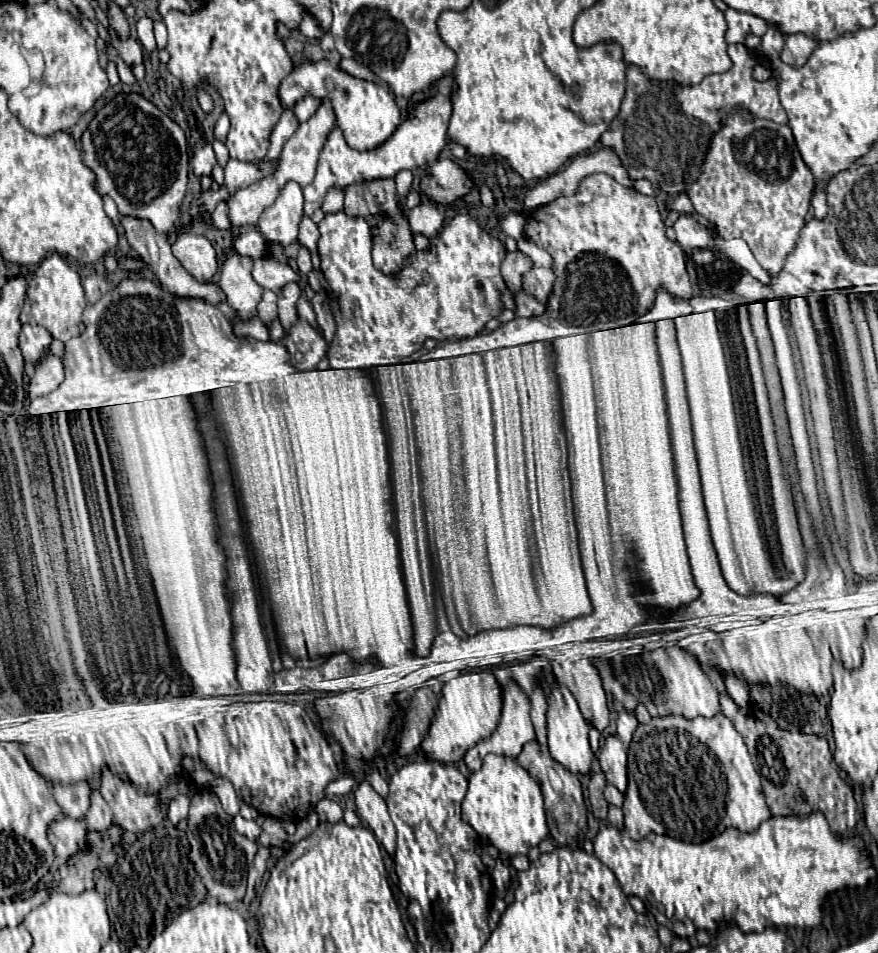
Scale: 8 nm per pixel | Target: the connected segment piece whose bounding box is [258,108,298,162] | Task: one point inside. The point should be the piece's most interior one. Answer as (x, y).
(288, 123)

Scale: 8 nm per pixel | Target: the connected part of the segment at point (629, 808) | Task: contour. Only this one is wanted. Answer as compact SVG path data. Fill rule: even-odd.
M632 778L628 782L628 790L624 794L622 812L624 812L624 832L632 840L642 840L650 832L660 835L666 833L666 828L646 812L644 802L640 800L640 794L638 794L638 786Z

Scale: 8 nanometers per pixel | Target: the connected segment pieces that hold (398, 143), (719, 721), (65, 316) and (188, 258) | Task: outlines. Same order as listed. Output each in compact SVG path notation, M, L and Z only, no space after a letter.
M444 76L434 84L434 92L422 100L422 104L412 104L408 106L408 118L396 128L396 132L378 148L358 152L350 148L344 140L344 134L340 128L334 128L328 136L328 142L324 144L318 160L318 172L312 184L304 186L304 214L312 216L316 208L322 206L324 196L328 188L332 186L350 186L358 184L360 180L376 180L376 178L394 178L400 170L410 170L416 166L424 166L428 160L434 162L438 154L446 148L448 144L448 122L450 122L450 96L454 94L454 76Z
M716 714L712 718L700 718L698 716L694 720L688 720L686 730L694 738L698 738L702 744L706 744L718 756L718 760L722 764L722 772L726 774L726 782L728 782L726 814L728 814L732 826L742 830L742 832L754 832L772 814L770 814L770 808L768 808L768 804L764 800L762 786L760 786L760 776L754 770L754 764L752 764L752 760L748 756L748 750L746 750L746 744L742 740L742 736L736 732L734 724L724 714Z
M50 254L40 262L32 280L28 282L28 300L22 308L20 322L34 322L38 326L44 326L52 334L52 338L60 342L68 342L70 338L82 332L80 318L84 306L86 306L86 298L78 272L74 272L66 264L66 260L62 260L60 254Z
M182 232L172 246L172 252L198 282L210 282L214 278L218 270L216 252L204 236Z

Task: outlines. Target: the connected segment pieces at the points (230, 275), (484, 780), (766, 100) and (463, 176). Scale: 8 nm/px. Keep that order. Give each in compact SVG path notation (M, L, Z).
M234 248L224 260L220 270L220 288L226 294L228 304L238 310L240 318L254 318L256 306L262 298L262 286L252 278L252 258L240 256Z
M486 754L482 768L468 778L468 792L462 802L462 818L478 832L480 838L488 840L494 848L498 848L498 852L508 856L526 854L530 846L538 846L548 836L544 800L542 800L538 782L530 778L530 774L524 768L520 768L512 758L506 758L506 756Z
M730 44L728 56L734 62L732 70L724 74L710 74L694 86L682 86L674 80L650 80L638 66L628 66L628 84L622 108L610 128L602 134L600 142L618 154L632 180L644 178L652 182L654 190L662 190L672 198L686 192L686 186L694 184L700 176L702 160L710 148L714 132L718 132L722 120L726 120L734 108L742 106L750 114L778 124L788 122L778 100L778 78L772 76L758 82L752 76L756 64L768 64L766 56L756 56L744 44Z
M440 158L420 180L422 194L436 204L452 204L474 188L472 178L450 158Z

